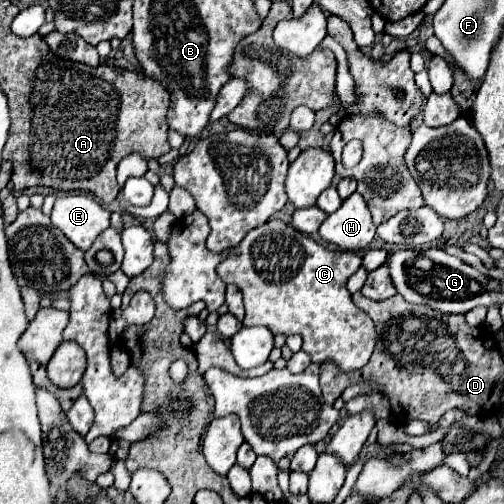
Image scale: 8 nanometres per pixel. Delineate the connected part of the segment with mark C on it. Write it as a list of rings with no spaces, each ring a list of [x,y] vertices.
[[[268,220],[264,226],[250,230],[246,238],[232,248],[228,258],[224,258],[216,272],[222,280],[236,284],[244,294],[246,306],[246,326],[266,326],[272,334],[300,334],[304,344],[302,350],[310,354],[312,362],[322,364],[332,360],[340,370],[360,370],[368,364],[376,346],[376,326],[368,314],[354,306],[350,292],[346,288],[348,278],[360,268],[362,260],[356,252],[332,252],[310,236],[294,230],[282,220]]]

